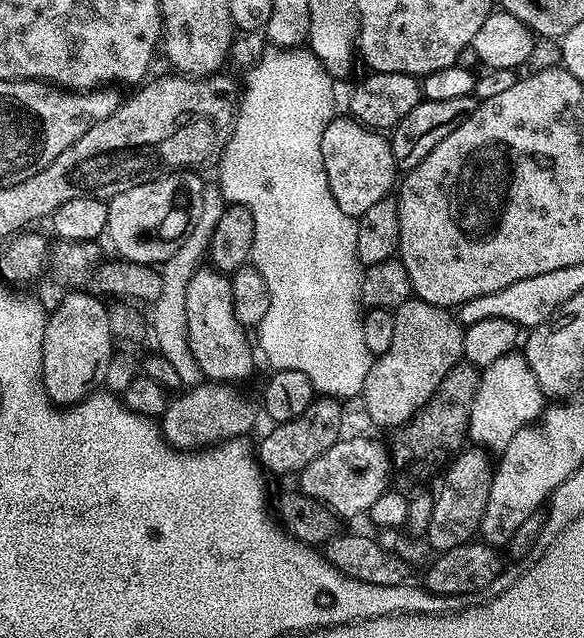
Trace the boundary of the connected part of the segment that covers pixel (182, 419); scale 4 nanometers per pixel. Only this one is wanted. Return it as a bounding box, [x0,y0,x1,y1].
[162,382,258,450]

